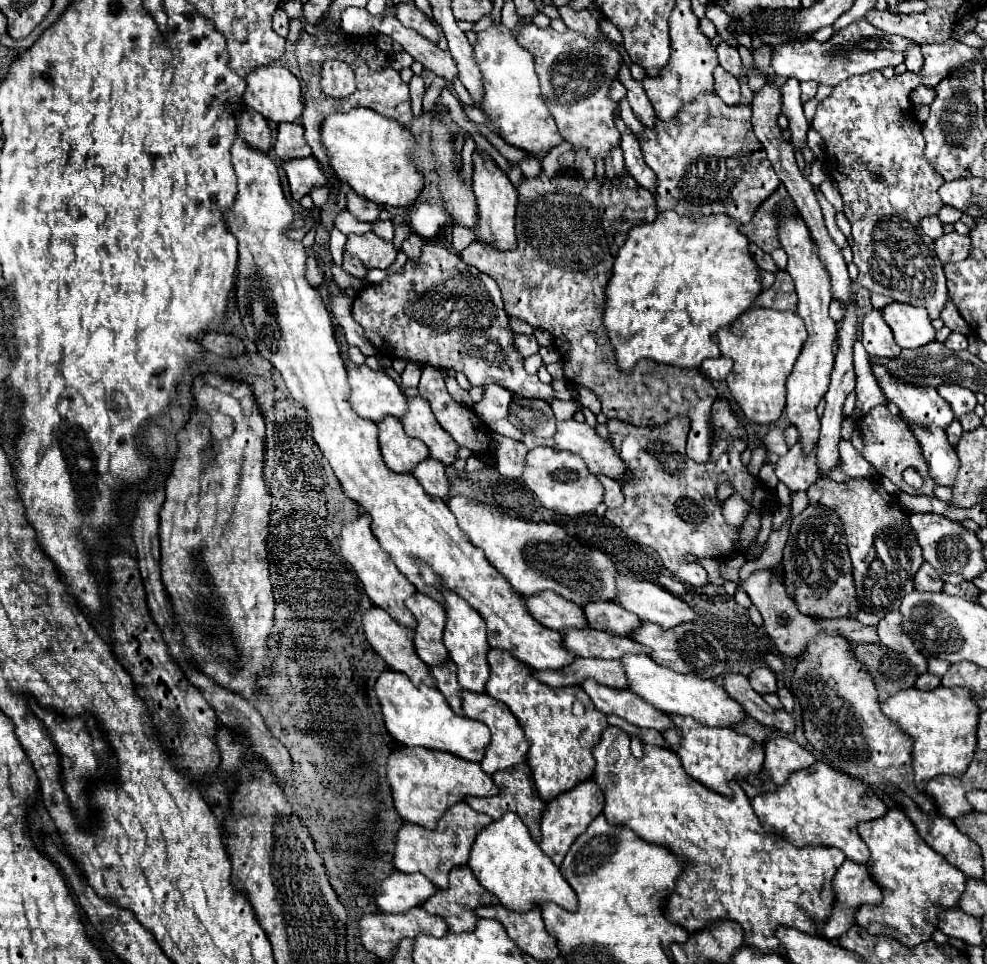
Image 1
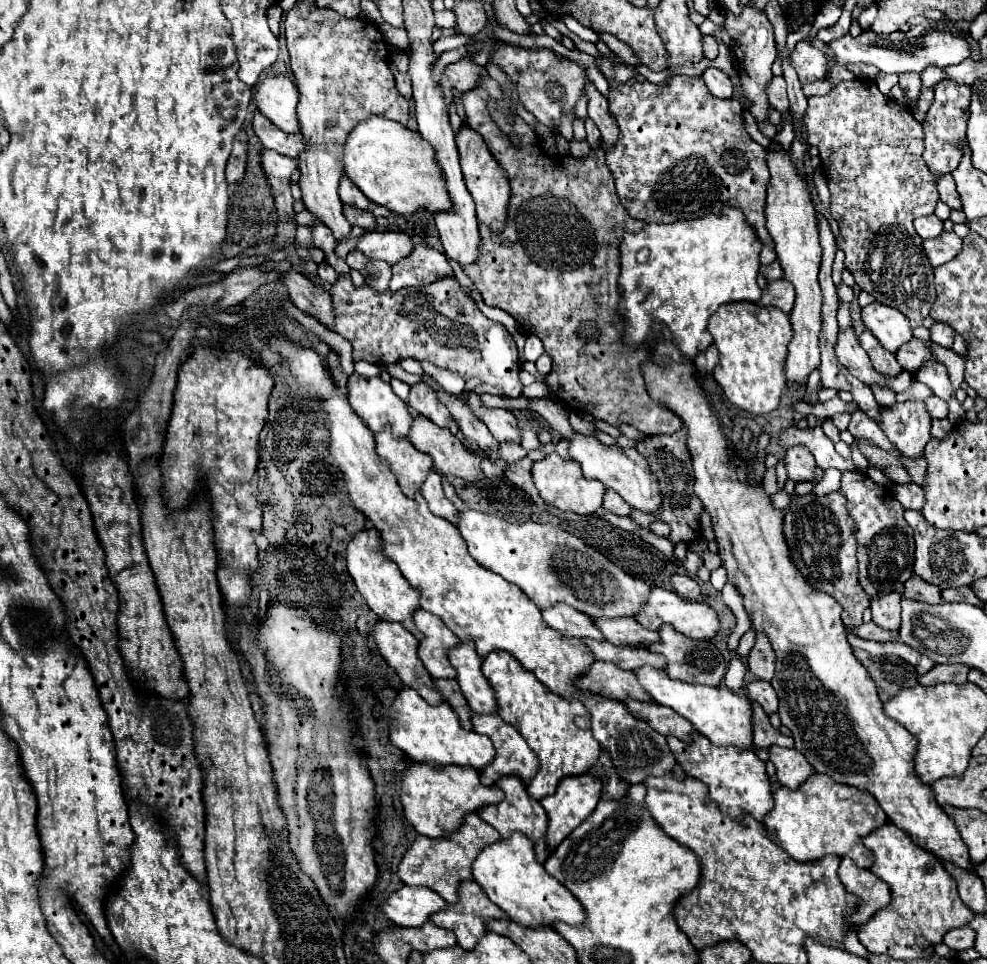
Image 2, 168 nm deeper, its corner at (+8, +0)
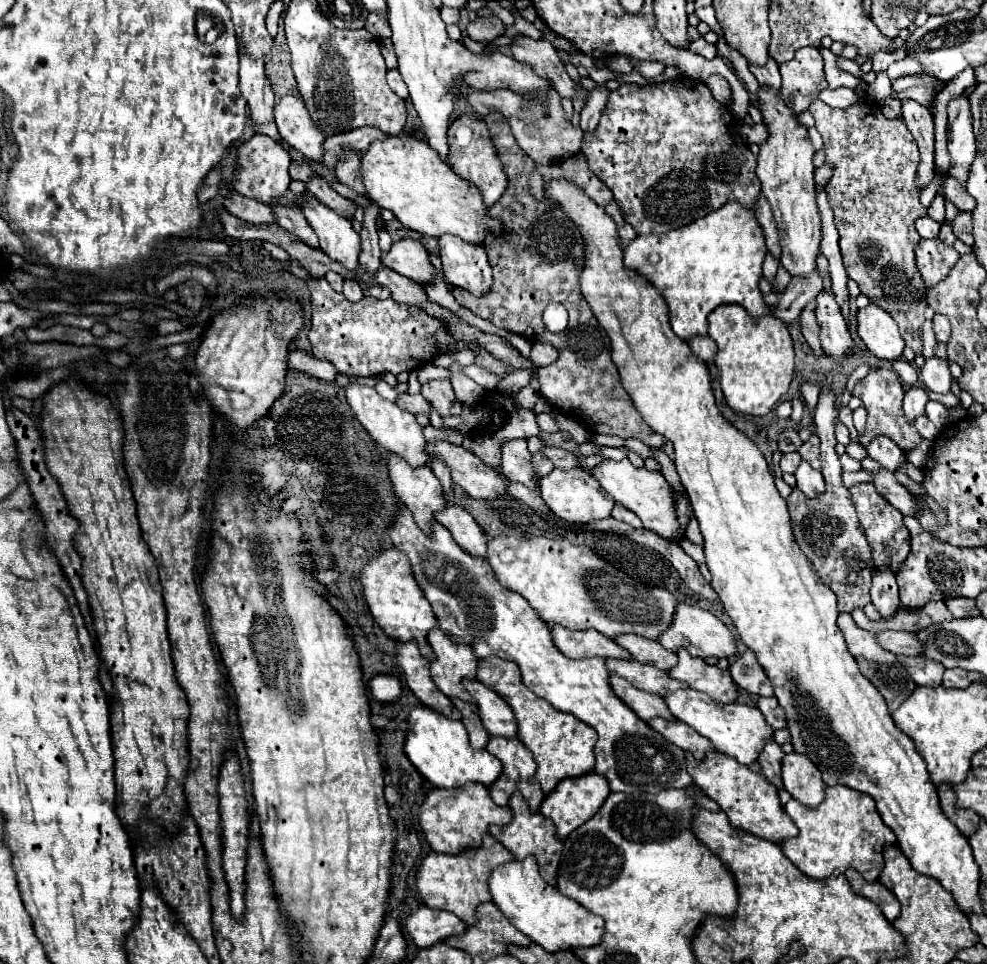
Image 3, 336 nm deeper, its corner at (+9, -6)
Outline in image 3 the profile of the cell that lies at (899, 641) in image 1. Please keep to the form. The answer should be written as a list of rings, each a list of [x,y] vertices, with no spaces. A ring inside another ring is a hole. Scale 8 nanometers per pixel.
[[[876,571],[872,577],[870,595],[872,595],[874,607],[882,613],[882,617],[892,617],[900,607],[898,585],[896,585],[894,573],[892,571]]]

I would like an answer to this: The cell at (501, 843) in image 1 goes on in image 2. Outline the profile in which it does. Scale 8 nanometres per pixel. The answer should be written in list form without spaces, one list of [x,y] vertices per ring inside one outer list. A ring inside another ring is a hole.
[[[511,833],[509,839],[495,841],[481,849],[473,861],[473,879],[481,885],[487,897],[499,905],[511,921],[519,921],[525,927],[549,927],[555,921],[579,925],[585,919],[585,911],[573,893],[569,893],[545,867],[535,859],[533,843],[523,833]]]

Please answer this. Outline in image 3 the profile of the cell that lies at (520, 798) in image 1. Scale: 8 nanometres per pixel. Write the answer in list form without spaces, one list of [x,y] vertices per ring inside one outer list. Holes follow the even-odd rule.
[[[514,793],[510,799],[510,809],[514,813],[514,821],[506,827],[490,827],[490,835],[494,835],[494,839],[498,839],[516,859],[526,859],[528,855],[532,855],[538,865],[540,865],[540,875],[548,885],[556,887],[556,873],[558,873],[558,863],[560,863],[560,855],[562,855],[562,841],[554,835],[554,823],[550,823],[550,819],[546,819],[540,813],[532,813],[528,803],[522,799],[520,793]]]

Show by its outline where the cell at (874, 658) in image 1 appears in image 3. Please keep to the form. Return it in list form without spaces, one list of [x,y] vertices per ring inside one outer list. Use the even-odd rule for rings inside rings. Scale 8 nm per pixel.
[[[856,657],[858,667],[866,679],[882,693],[886,699],[888,711],[892,713],[894,709],[900,707],[902,701],[908,699],[908,695],[916,689],[916,683],[910,679],[906,669],[900,663],[894,665],[882,665],[882,663],[870,663],[864,657]]]

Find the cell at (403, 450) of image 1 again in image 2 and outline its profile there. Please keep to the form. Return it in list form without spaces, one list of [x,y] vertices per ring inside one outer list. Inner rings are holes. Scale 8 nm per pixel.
[[[391,425],[375,433],[375,443],[377,443],[375,447],[377,455],[389,463],[391,473],[397,477],[401,491],[407,497],[413,497],[413,493],[419,491],[421,483],[425,481],[433,465],[431,457],[415,449],[407,437],[395,437]]]

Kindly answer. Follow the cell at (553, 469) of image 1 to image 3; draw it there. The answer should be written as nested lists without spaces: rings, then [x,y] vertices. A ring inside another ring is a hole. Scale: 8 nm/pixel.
[[[576,467],[570,471],[554,469],[550,475],[540,479],[540,495],[546,501],[546,505],[552,509],[552,513],[564,521],[570,523],[590,523],[596,519],[606,519],[612,513],[614,499],[602,491],[600,483],[584,469]]]

